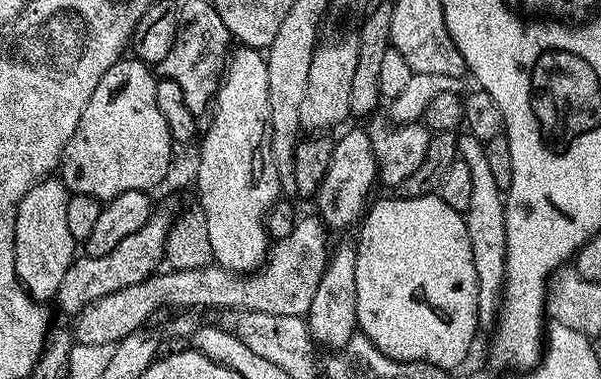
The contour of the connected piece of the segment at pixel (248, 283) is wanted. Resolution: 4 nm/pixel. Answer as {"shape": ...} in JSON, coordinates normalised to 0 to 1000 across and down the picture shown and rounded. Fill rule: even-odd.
{"shape":[[[499,573],[493,583],[488,612],[481,612],[481,623],[474,623],[474,633],[458,639],[449,652],[444,689],[418,723],[389,723],[386,712],[373,712],[363,697],[353,697],[341,707],[321,707],[319,712],[280,710],[278,723],[260,718],[235,749],[215,749],[215,760],[201,760],[181,781],[168,781],[148,799],[123,842],[123,900],[133,916],[168,908],[191,913],[205,889],[215,887],[223,871],[235,871],[243,863],[248,850],[245,836],[256,818],[268,815],[270,807],[311,807],[304,813],[321,813],[314,807],[358,807],[356,813],[381,818],[419,818],[421,823],[438,823],[454,834],[506,836],[521,802],[521,781],[527,773],[527,749],[534,744],[534,728],[541,718],[547,678],[547,657],[544,660],[546,609],[532,578],[531,586],[524,575]]]}

